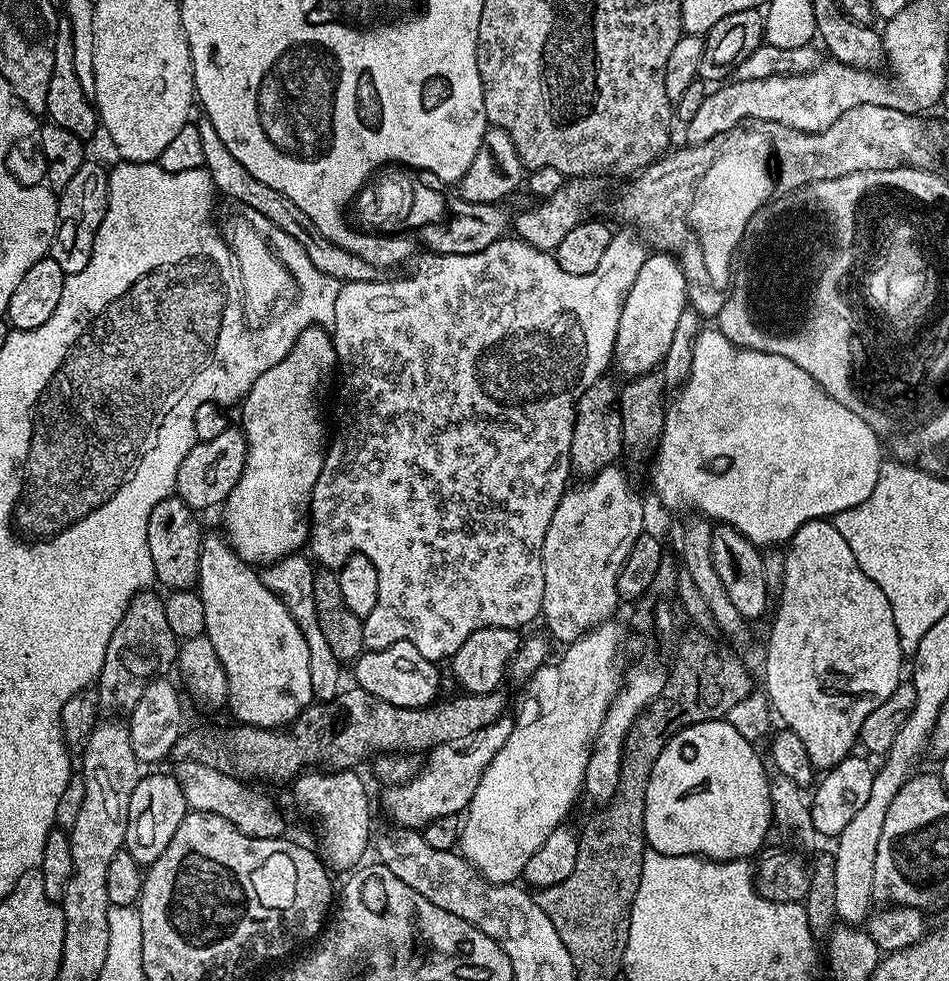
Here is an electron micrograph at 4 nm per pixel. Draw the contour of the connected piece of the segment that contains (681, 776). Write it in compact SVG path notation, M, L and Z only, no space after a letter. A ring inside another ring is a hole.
M727 719L695 724L682 730L674 738L670 738L662 754L658 754L658 762L654 762L650 770L650 782L646 786L644 838L647 847L653 852L661 852L667 856L702 856L709 860L748 860L752 858L752 855L755 857L761 851L759 848L763 846L764 839L768 836L768 828L770 830L773 827L770 786L768 785L769 769L764 768L759 754L756 753L756 748L757 745L744 738L734 726L728 724Z

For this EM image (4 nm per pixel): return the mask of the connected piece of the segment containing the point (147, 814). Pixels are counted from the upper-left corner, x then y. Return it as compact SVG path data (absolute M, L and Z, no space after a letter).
M152 770L149 774L141 775L138 786L134 786L134 794L130 794L130 814L128 815L128 825L126 826L126 838L124 839L124 848L128 850L129 854L133 856L134 862L141 866L151 866L158 858L162 858L162 850L166 850L166 846L170 846L170 838L174 838L174 830L178 830L178 826L182 826L182 818L186 818L189 814L189 807L186 798L183 796L182 786L178 784L175 777L167 771L156 772L160 770Z

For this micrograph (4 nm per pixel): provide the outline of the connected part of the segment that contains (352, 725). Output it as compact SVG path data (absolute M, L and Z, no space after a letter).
M355 686L345 687L334 699L323 702L313 702L300 713L300 717L282 728L255 728L249 724L237 723L236 728L228 728L225 732L216 732L211 736L208 732L191 732L185 730L180 733L178 742L174 742L171 759L193 760L216 767L223 772L231 771L249 781L285 780L291 782L300 775L312 769L320 770L352 770L363 762L367 756L377 754L413 754L412 752L427 753L429 750L458 742L458 738L470 738L478 730L490 726L494 721L505 715L508 696L504 690L487 692L486 694L459 694L454 700L433 702L426 708L403 708L394 706L390 702L382 702L382 698L374 698L366 690Z

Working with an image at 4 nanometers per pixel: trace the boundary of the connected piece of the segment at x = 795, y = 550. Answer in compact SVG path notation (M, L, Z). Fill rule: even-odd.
M831 519L811 520L806 522L792 536L786 545L784 552L785 558L785 576L782 582L782 588L778 597L780 605L776 608L776 617L772 620L772 629L768 632L768 642L766 641L766 651L764 653L764 663L762 673L764 672L763 691L771 701L771 707L775 715L780 716L783 727L788 728L798 738L802 738L806 745L806 754L810 754L810 762L817 770L827 770L833 768L838 762L842 762L853 751L861 739L863 723L878 706L882 706L890 698L896 688L902 681L900 675L900 659L905 659L906 654L900 648L900 639L898 638L898 626L894 626L894 610L890 610L890 602L886 602L886 594L878 590L878 582L870 582L866 574L858 566L858 558L854 558L854 550L846 543L846 538L838 534L835 523Z

